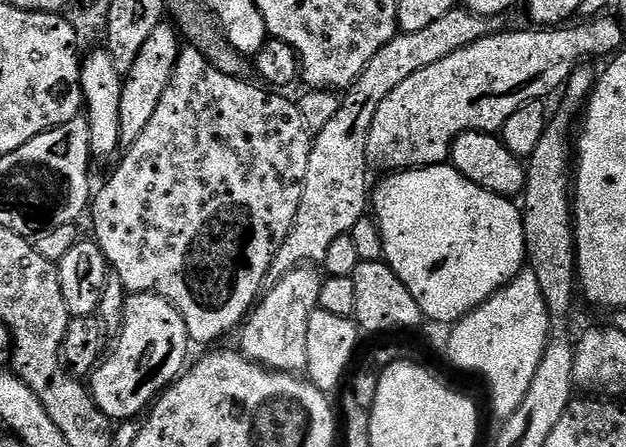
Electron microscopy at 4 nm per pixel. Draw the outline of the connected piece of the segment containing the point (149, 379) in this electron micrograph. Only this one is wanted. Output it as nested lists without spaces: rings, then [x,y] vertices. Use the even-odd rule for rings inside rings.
[[[134,292],[124,301],[122,330],[113,344],[91,373],[90,391],[102,414],[112,422],[128,422],[185,371],[190,349],[186,322],[166,298],[153,292]]]

